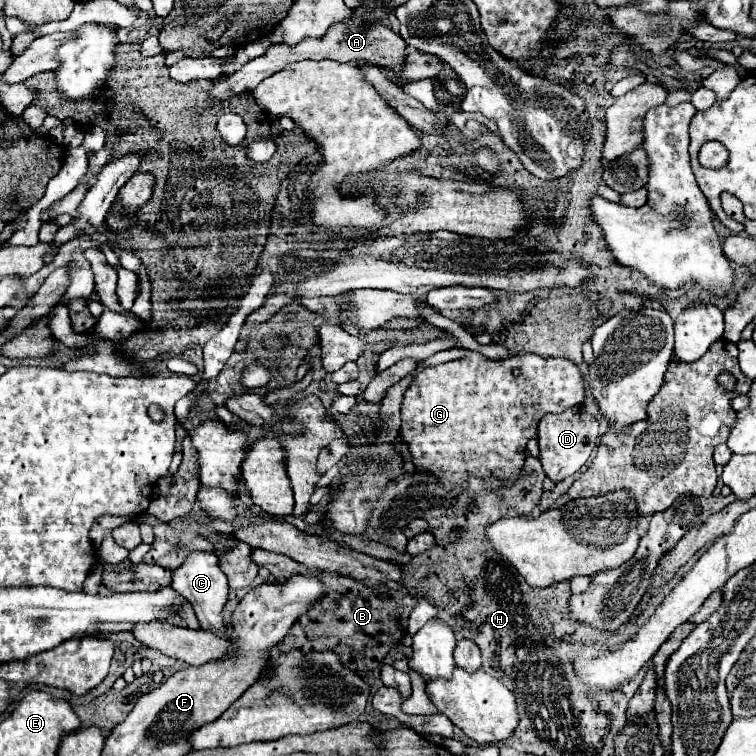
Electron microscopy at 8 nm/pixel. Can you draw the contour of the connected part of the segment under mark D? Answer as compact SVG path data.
M575 405L567 411L563 411L561 415L545 415L539 423L539 449L541 449L541 465L545 475L559 483L563 479L567 479L569 475L577 473L587 459L591 457L595 445L597 445L597 437L599 437L599 423L595 417L591 417L587 413L587 409L583 405Z

